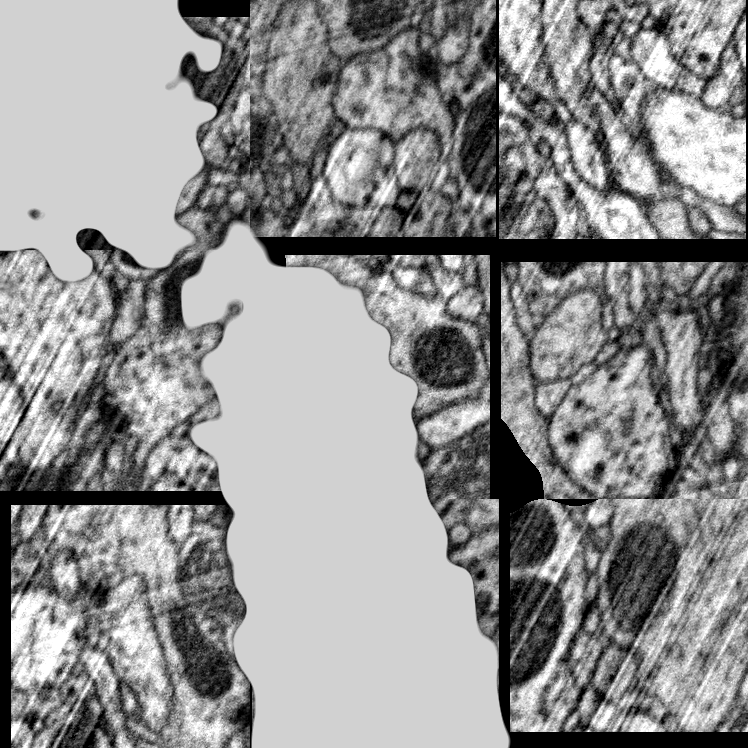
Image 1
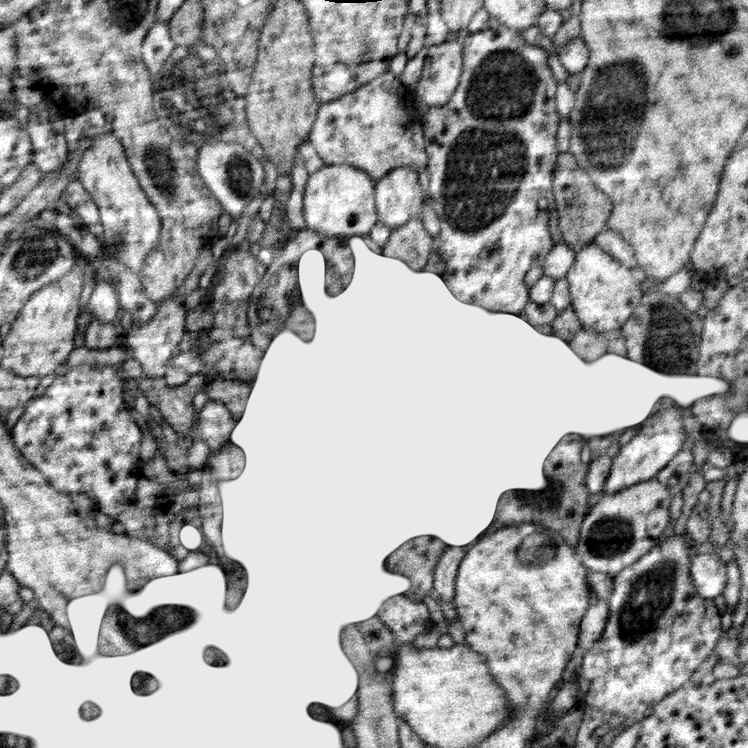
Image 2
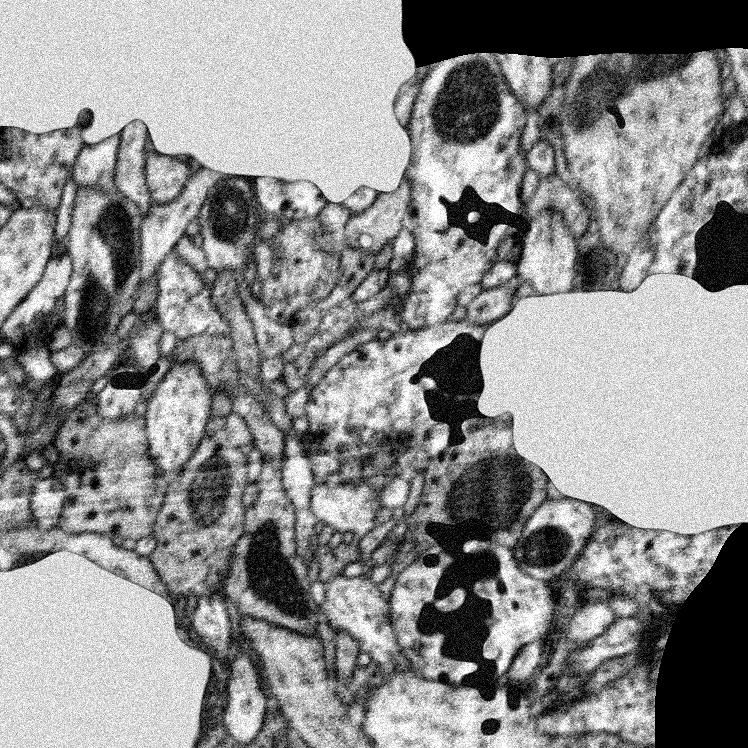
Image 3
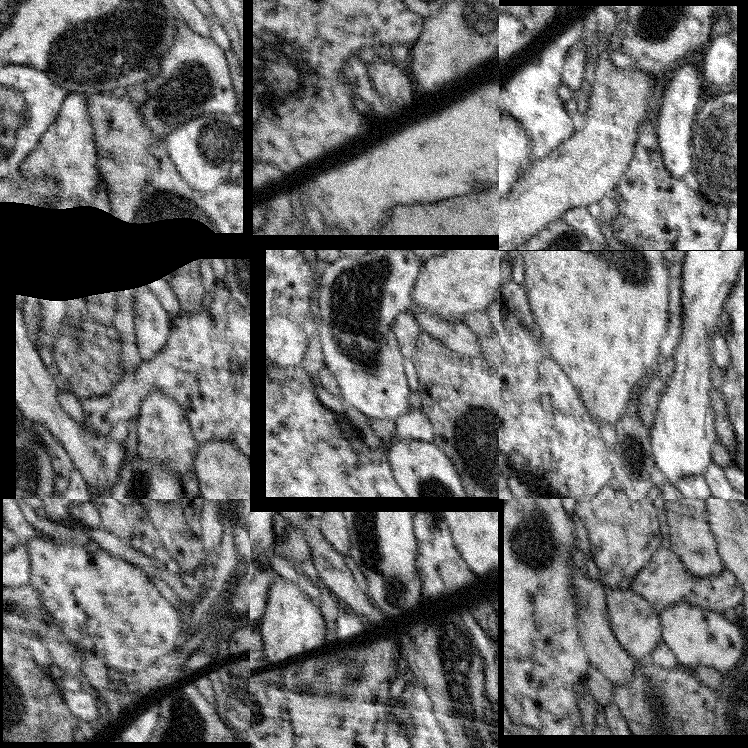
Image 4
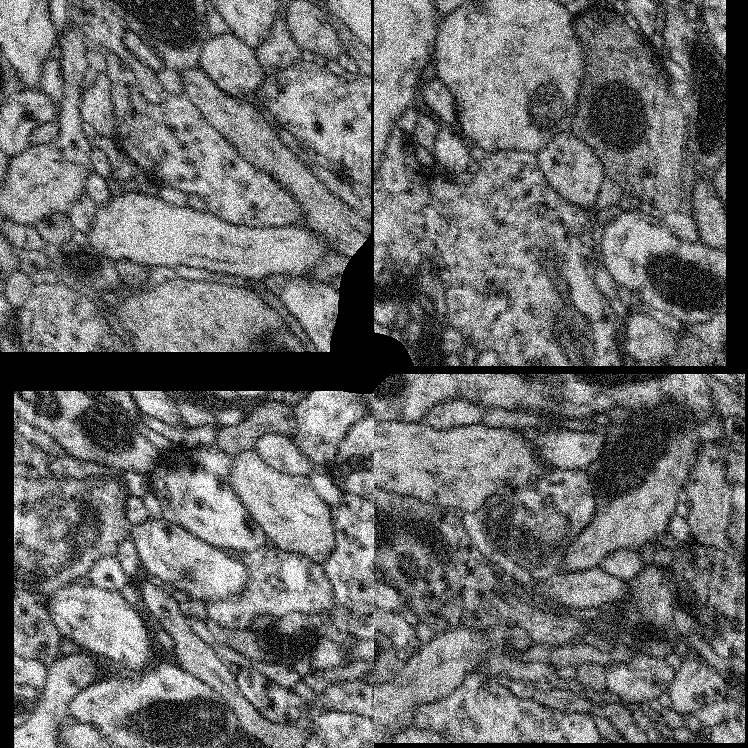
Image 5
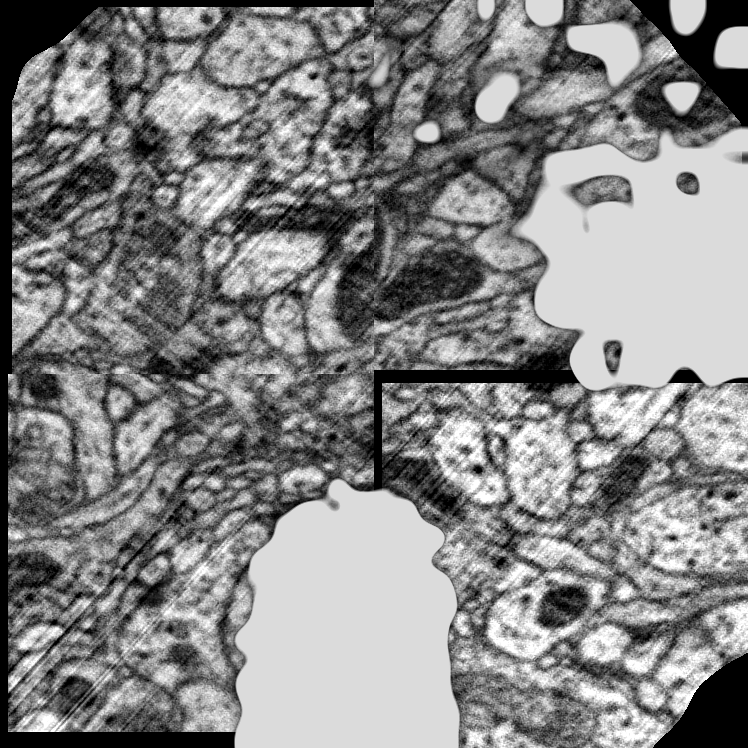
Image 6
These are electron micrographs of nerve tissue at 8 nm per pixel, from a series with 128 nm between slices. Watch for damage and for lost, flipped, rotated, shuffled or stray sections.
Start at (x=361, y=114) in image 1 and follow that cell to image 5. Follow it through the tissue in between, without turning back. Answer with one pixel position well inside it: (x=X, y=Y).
(x=334, y=733)

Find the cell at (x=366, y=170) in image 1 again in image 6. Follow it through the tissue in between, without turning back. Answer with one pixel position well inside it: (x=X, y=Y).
(x=469, y=198)

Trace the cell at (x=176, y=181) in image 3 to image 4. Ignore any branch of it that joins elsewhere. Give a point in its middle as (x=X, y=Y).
(x=221, y=368)

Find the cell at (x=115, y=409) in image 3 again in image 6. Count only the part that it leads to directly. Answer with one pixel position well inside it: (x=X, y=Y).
(x=217, y=249)

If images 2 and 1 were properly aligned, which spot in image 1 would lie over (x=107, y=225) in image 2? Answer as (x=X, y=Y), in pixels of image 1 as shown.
(x=141, y=713)

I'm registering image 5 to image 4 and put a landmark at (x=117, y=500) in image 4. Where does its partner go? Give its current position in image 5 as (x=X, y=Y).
(x=117, y=42)

